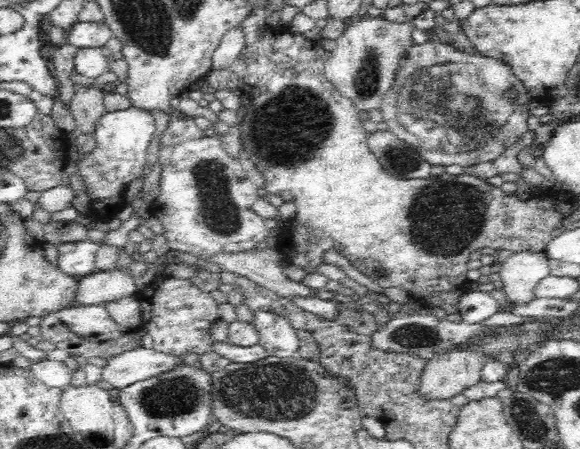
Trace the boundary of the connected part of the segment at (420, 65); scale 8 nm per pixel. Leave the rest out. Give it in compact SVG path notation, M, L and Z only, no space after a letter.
M438 39L425 41L423 44L415 44L412 41L411 44L408 44L404 48L404 52L400 54L394 80L390 88L384 92L379 108L382 111L383 121L389 125L388 130L393 132L394 136L398 137L398 140L406 141L406 144L412 145L412 147L417 149L420 156L424 157L432 166L445 167L458 164L458 166L463 166L468 171L474 164L492 162L498 156L502 156L506 148L516 143L520 135L527 131L527 120L531 116L530 101L532 98L530 98L523 82L514 74L512 67L506 61L490 58L489 56L482 56L477 52L468 53L460 51L453 44L441 43Z

